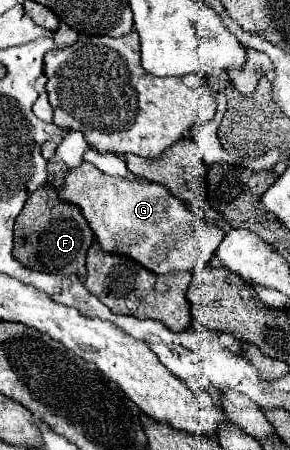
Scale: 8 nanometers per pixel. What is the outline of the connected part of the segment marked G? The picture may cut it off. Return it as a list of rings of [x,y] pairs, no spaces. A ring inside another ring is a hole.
[[[82,162],[78,168],[72,168],[64,174],[64,184],[60,186],[58,194],[60,194],[60,200],[80,208],[102,252],[124,254],[136,260],[146,270],[152,270],[154,274],[194,270],[196,266],[206,266],[224,238],[222,228],[212,226],[204,218],[196,216],[196,212],[188,210],[188,206],[184,206],[184,202],[180,202],[178,198],[172,198],[160,184],[124,180],[120,176],[106,176],[88,162]]]

